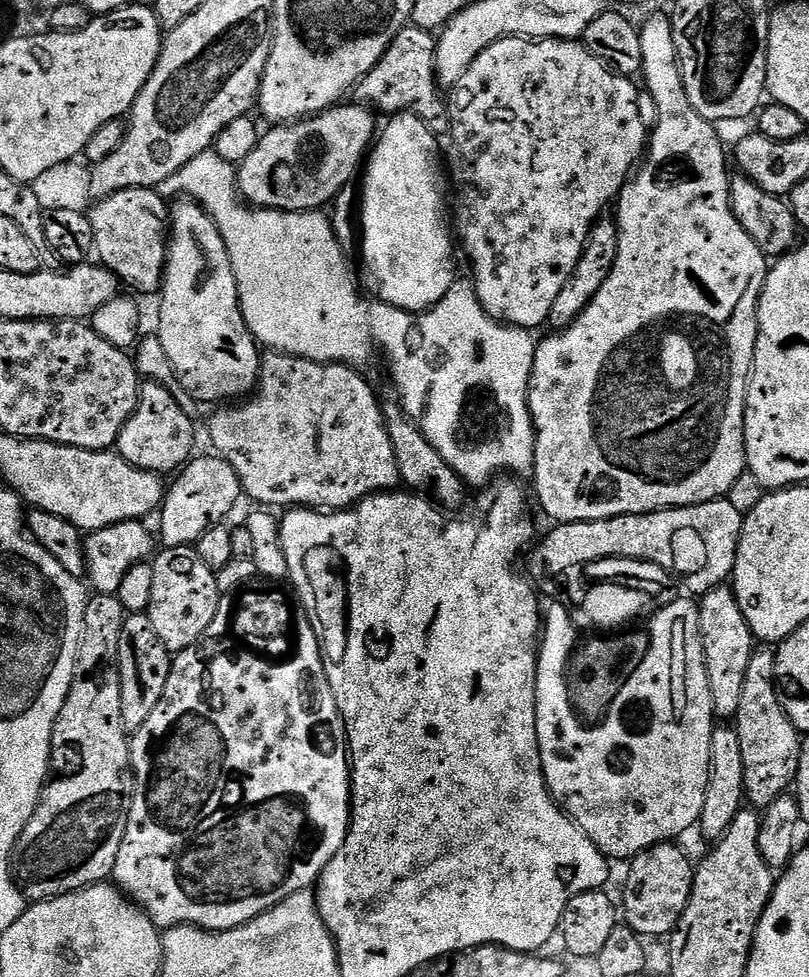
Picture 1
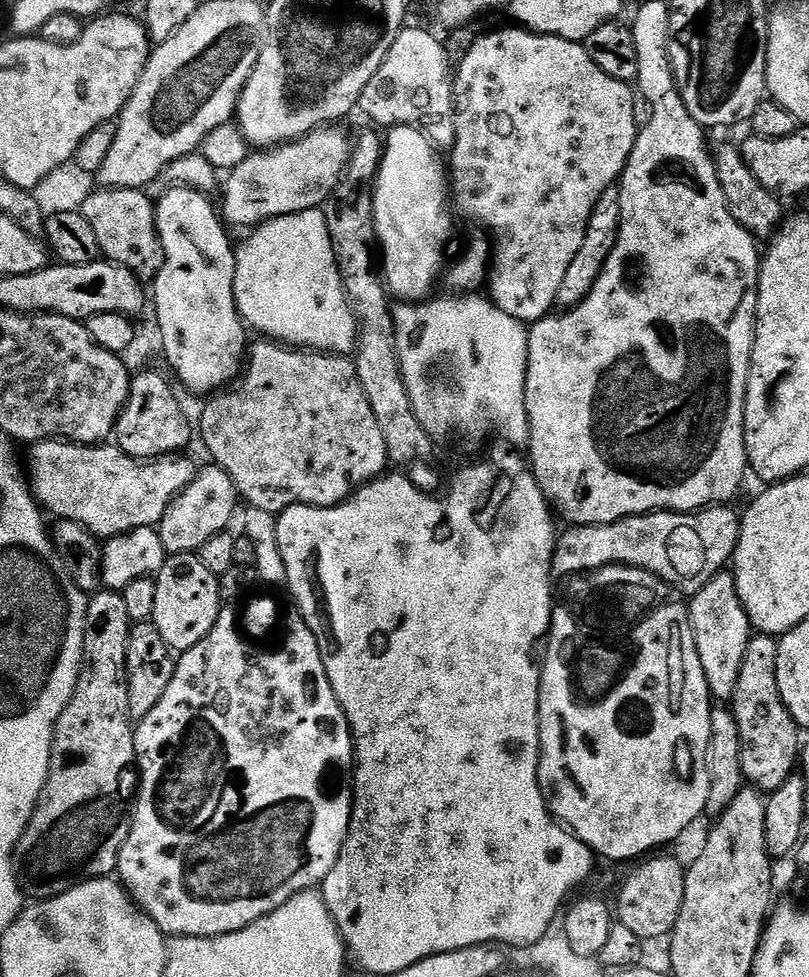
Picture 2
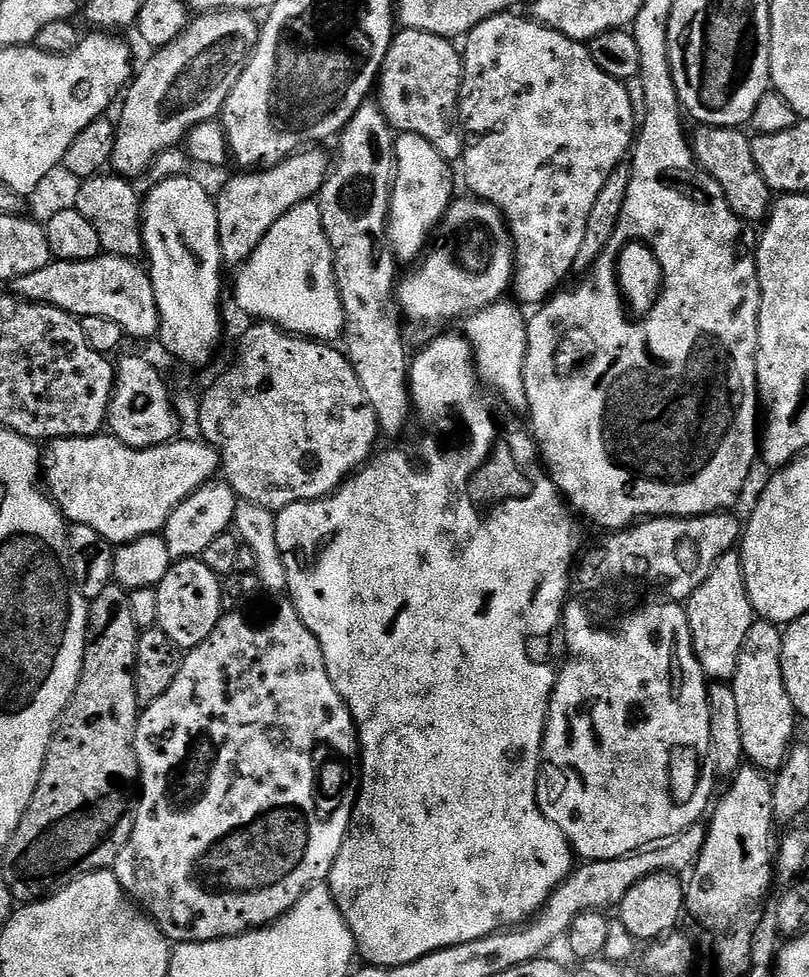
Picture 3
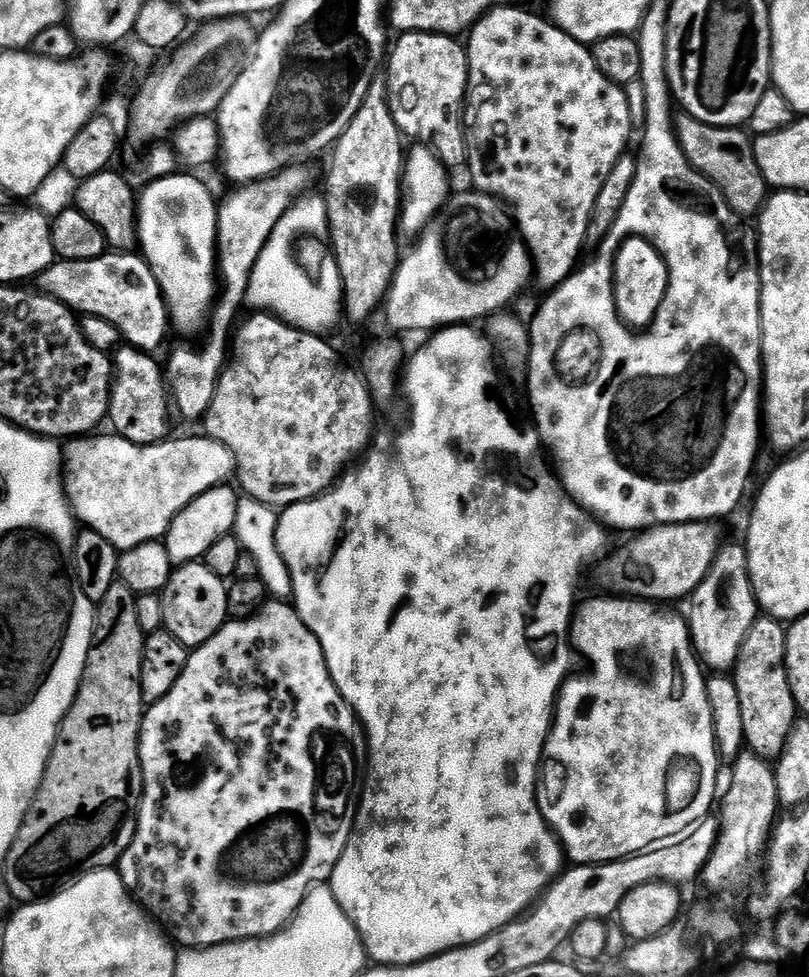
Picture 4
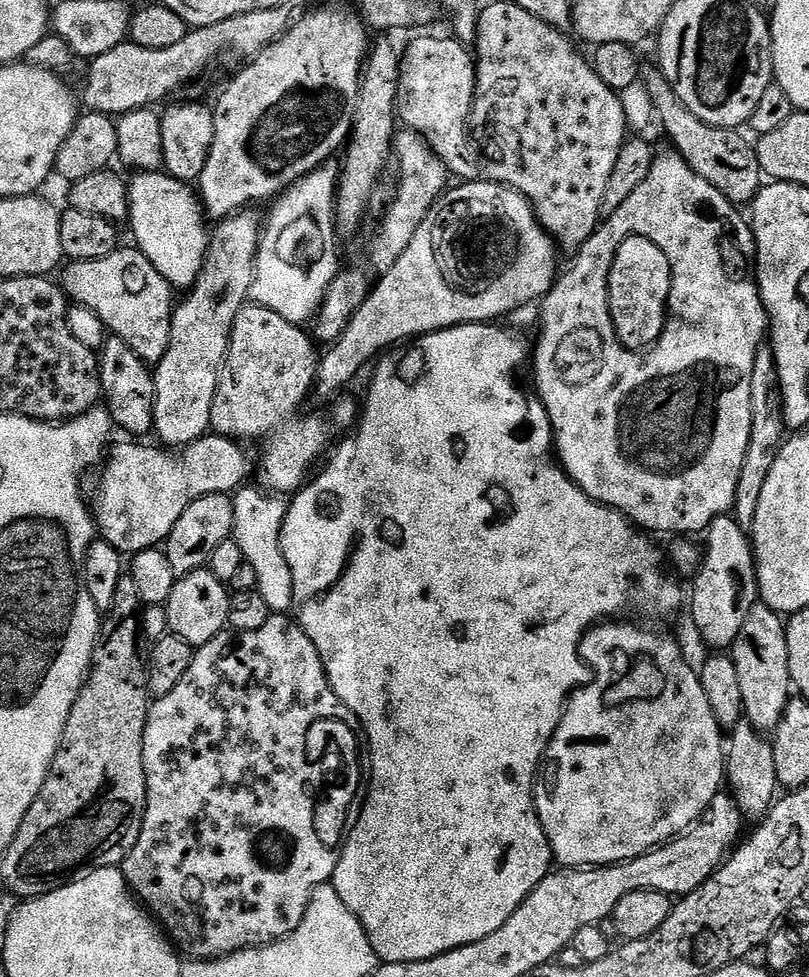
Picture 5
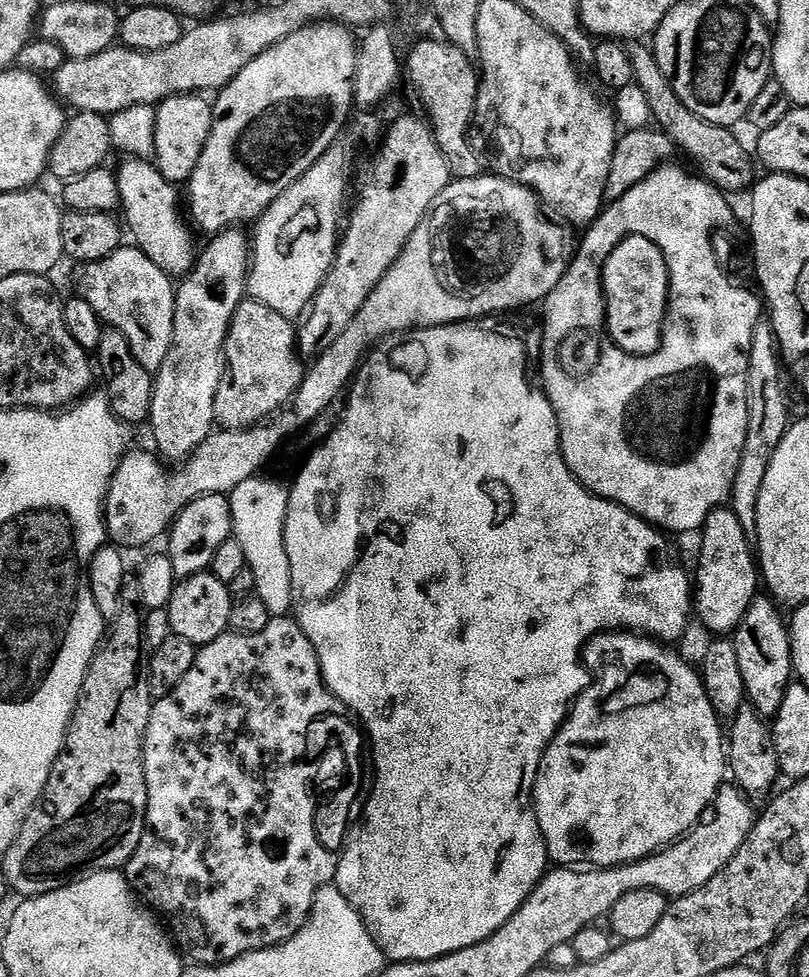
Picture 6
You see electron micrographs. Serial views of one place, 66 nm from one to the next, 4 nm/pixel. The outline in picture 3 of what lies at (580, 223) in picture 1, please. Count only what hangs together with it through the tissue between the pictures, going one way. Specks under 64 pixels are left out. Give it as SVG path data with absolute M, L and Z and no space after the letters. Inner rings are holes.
M511 10L486 18L463 41L464 81L458 105L464 141L462 165L469 193L500 211L512 233L516 270L511 291L516 292L515 299L521 305L539 306L570 276L594 198L633 147L638 112L636 116L632 96L624 89L627 87L610 74L602 74L581 41L571 40L527 15L515 15Z

